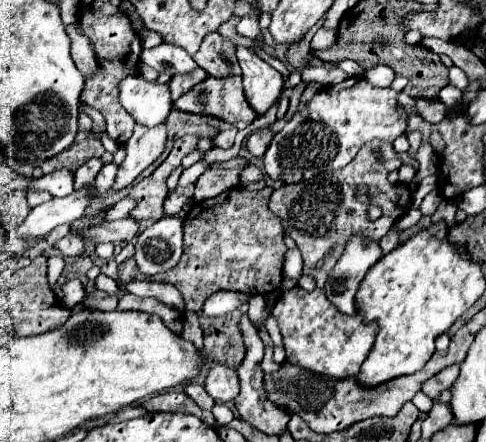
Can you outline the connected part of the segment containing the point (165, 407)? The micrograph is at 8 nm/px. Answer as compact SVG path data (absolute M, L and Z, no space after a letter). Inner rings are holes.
M164 392L164 394L158 394L150 400L146 400L142 404L144 410L148 412L186 412L186 414L192 414L196 418L200 418L202 422L214 426L214 416L212 412L206 412L202 410L196 402L192 402L184 392Z

